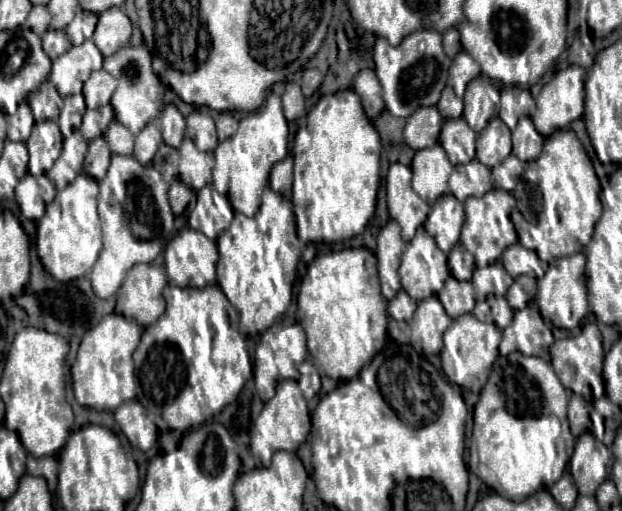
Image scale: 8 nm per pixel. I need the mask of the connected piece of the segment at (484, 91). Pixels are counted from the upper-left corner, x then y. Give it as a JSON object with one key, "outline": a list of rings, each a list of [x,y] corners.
{"outline":[[[474,78],[464,94],[464,118],[479,133],[494,116],[500,102],[500,91],[486,78]]]}

